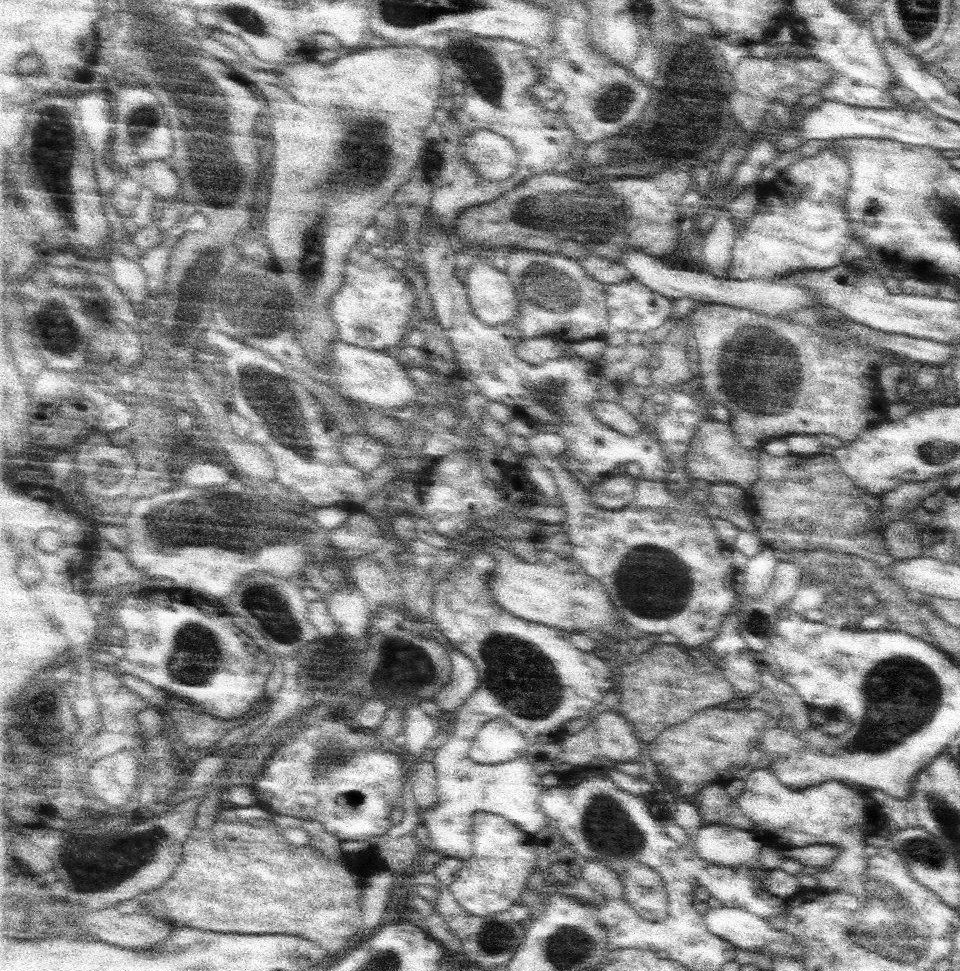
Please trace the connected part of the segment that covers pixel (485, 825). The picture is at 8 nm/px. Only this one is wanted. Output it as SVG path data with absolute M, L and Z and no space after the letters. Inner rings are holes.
M478 813L473 821L474 854L468 860L460 860L461 867L449 886L456 900L467 913L476 916L496 916L511 910L514 904L522 902L522 893L528 886L528 877L538 867L538 840L535 835L520 830L512 820L494 813Z

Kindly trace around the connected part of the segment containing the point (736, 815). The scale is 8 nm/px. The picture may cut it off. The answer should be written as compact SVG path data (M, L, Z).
M708 782L696 792L696 797L703 826L723 824L753 831L754 823L742 812L737 802L730 798L725 784Z

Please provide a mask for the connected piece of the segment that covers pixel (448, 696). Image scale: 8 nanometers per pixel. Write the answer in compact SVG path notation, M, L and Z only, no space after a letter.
M447 646L448 657L452 664L452 679L433 696L444 714L454 714L460 705L476 691L479 673L474 662L462 651Z

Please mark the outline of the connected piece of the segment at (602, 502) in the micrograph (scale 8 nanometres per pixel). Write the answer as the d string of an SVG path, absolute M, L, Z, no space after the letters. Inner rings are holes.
M627 473L614 475L612 478L590 487L592 499L606 513L610 510L623 509L635 499L638 480L639 478L633 478Z

